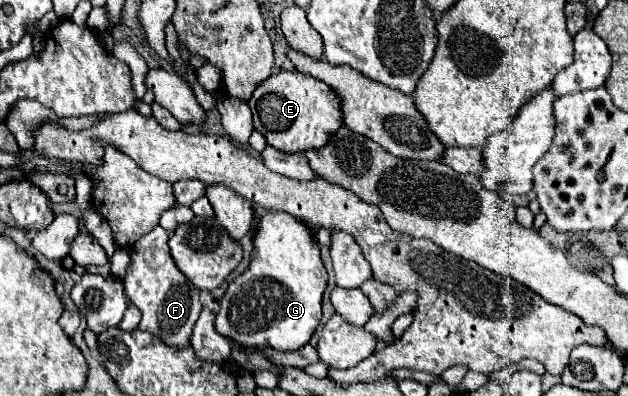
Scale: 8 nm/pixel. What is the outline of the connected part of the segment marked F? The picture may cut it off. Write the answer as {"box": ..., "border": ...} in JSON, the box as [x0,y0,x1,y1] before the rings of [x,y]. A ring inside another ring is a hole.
{"box":[124,225,202,349],"border":[[[156,225],[148,235],[142,235],[134,243],[132,265],[128,267],[126,275],[128,275],[124,277],[126,295],[142,313],[142,321],[138,329],[156,335],[170,347],[176,349],[188,347],[192,329],[202,311],[200,291],[176,269],[168,249],[168,231]]]}

